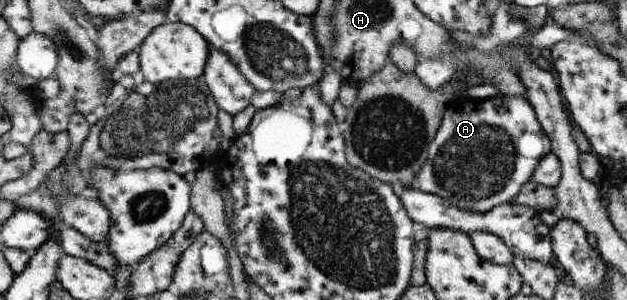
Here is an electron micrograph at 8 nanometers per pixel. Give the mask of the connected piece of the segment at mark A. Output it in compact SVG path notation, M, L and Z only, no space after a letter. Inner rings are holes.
M500 94L490 100L454 96L446 105L436 135L428 145L428 157L414 179L414 187L442 197L448 204L462 210L484 214L494 206L512 203L512 198L532 178L540 159L550 150L550 138L547 138L534 105L528 99Z

